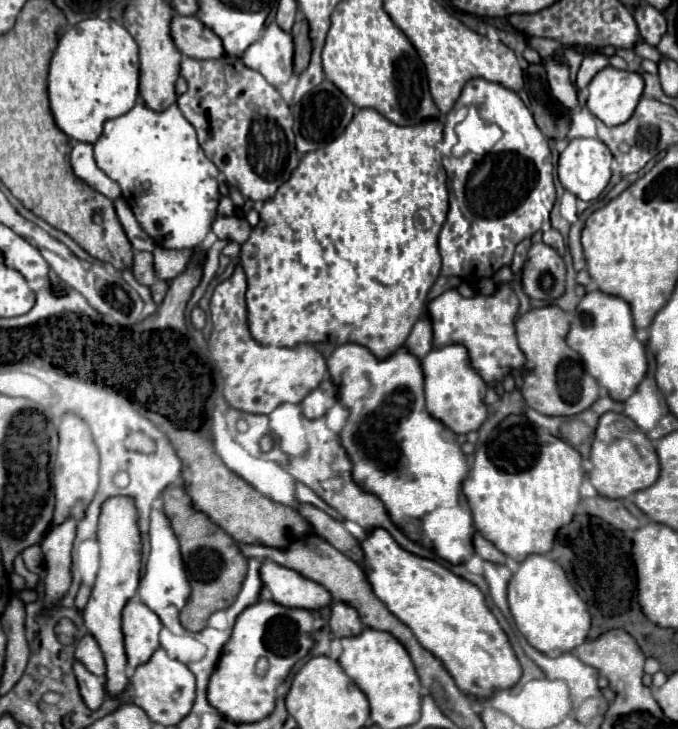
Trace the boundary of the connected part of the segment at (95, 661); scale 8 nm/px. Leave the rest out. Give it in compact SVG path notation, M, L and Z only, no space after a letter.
M86 634L78 646L76 646L76 660L80 660L92 674L96 676L104 676L106 674L106 662L104 662L104 656L102 656L102 650L100 646L96 644L96 638L92 634Z

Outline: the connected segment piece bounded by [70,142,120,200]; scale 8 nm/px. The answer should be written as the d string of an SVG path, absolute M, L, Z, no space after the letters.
M76 142L72 148L72 170L74 174L84 180L86 184L90 184L94 190L98 190L100 194L108 196L110 200L120 198L120 186L108 178L94 162L94 154L92 154L92 144L84 144L84 142Z

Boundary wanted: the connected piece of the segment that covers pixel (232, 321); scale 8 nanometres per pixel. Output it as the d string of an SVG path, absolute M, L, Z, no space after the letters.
M242 266L234 268L230 280L222 282L212 296L212 336L208 340L210 354L218 364L224 378L224 398L240 412L270 414L284 402L300 404L308 392L316 390L326 380L326 362L322 354L310 344L298 344L296 348L260 346L248 332L246 322L246 276Z

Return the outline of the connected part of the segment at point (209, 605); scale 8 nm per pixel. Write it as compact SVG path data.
M170 484L164 490L164 512L168 514L172 528L180 540L186 572L192 582L192 596L180 612L180 622L186 630L200 632L202 628L206 628L212 612L230 608L234 604L248 570L248 558L242 554L238 542L232 540L232 536L228 536L218 524L214 524L206 514L198 512L192 506L192 500L182 484Z

